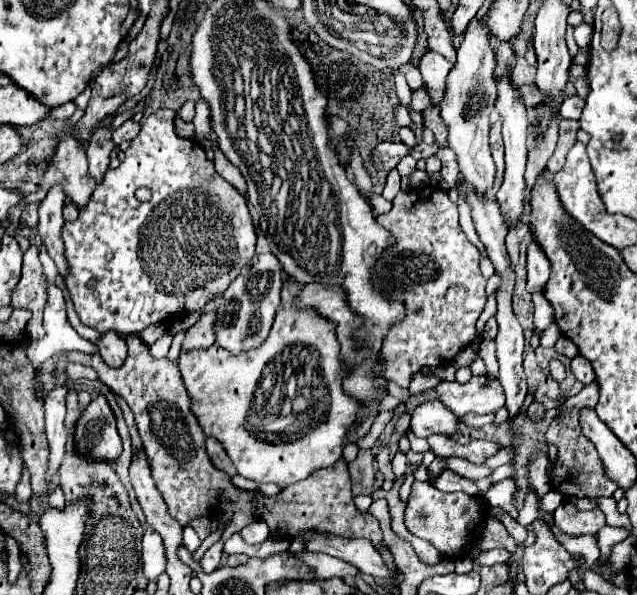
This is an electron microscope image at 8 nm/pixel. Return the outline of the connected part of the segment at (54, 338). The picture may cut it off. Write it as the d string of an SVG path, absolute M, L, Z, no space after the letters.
M43 242L39 258L44 274L48 278L48 300L44 308L46 336L42 340L32 340L28 348L28 358L36 370L44 364L46 358L62 352L64 348L78 348L80 352L96 352L96 346L84 340L82 336L78 336L78 332L70 326L66 318L66 298L64 298L64 292L56 286L58 270L46 252Z

